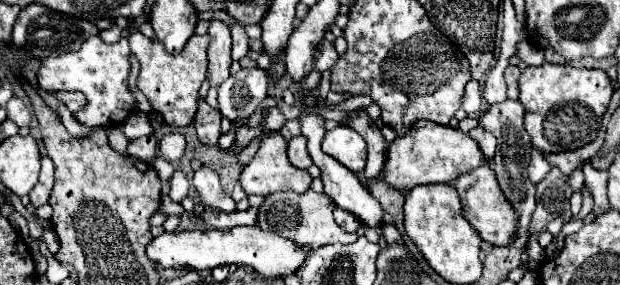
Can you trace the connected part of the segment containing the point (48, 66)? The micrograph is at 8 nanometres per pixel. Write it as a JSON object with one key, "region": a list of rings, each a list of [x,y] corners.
{"region":[[[92,36],[82,44],[78,52],[42,60],[42,66],[38,70],[38,84],[48,92],[78,90],[86,94],[88,106],[74,113],[74,117],[80,124],[88,127],[118,126],[138,106],[136,98],[128,88],[130,54],[132,52],[126,38],[122,38],[116,44],[106,44],[100,40],[100,36]]]}

